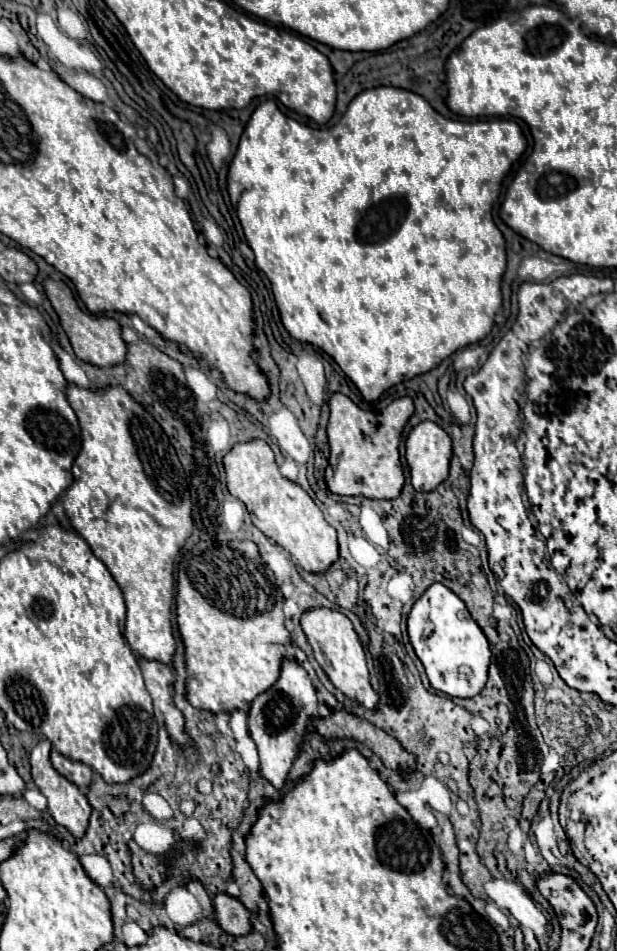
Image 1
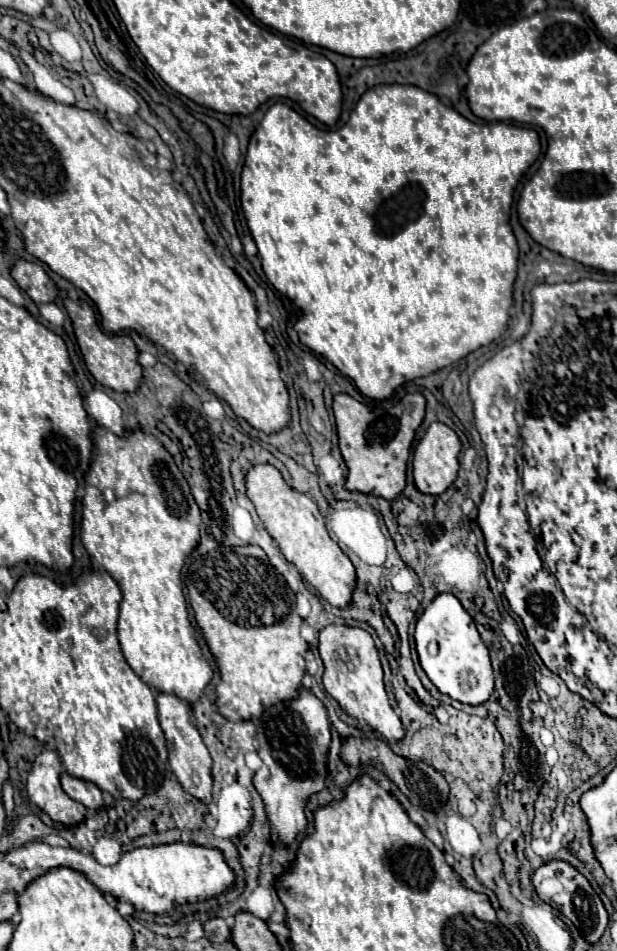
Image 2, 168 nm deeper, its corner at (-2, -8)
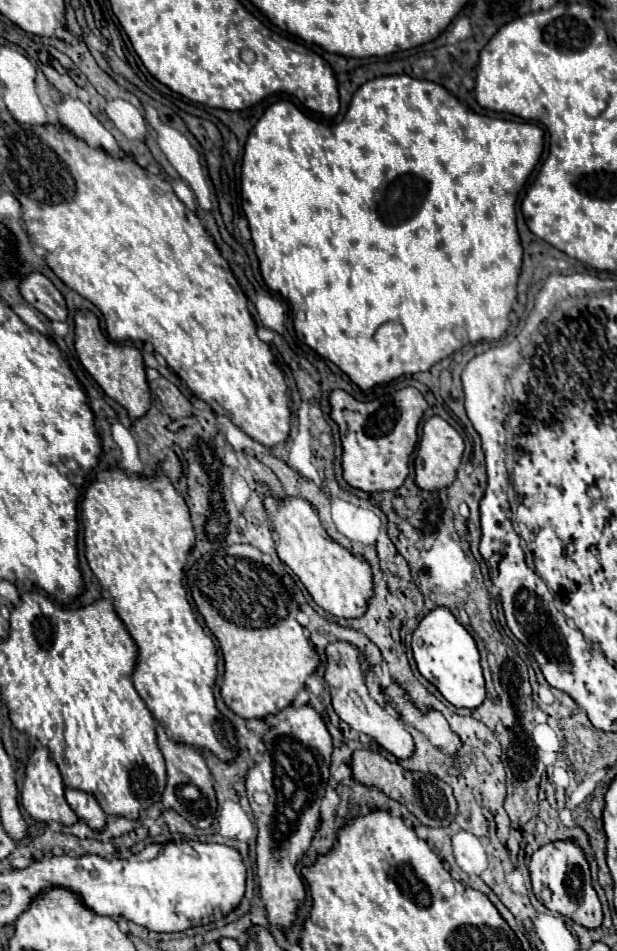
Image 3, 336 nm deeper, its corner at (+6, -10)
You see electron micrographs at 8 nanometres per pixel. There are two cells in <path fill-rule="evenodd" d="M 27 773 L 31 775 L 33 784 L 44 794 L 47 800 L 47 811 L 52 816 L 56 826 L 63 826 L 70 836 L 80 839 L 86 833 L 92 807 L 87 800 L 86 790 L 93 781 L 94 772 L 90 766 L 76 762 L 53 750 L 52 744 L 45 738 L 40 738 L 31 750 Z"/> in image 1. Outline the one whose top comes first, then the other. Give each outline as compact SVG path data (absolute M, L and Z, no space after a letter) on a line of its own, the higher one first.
M40 738L38 743L35 744L31 750L27 773L31 775L33 784L44 794L47 800L47 811L52 816L56 826L63 826L68 831L70 836L80 839L86 833L88 828L89 819L92 813L92 807L87 800L87 795L84 790L78 789L78 786L71 784L67 778L64 778L52 765L51 750L52 744L45 738Z
M53 749L51 750L51 761L57 772L67 778L71 784L84 791L89 789L94 777L94 772L90 766L70 760Z

